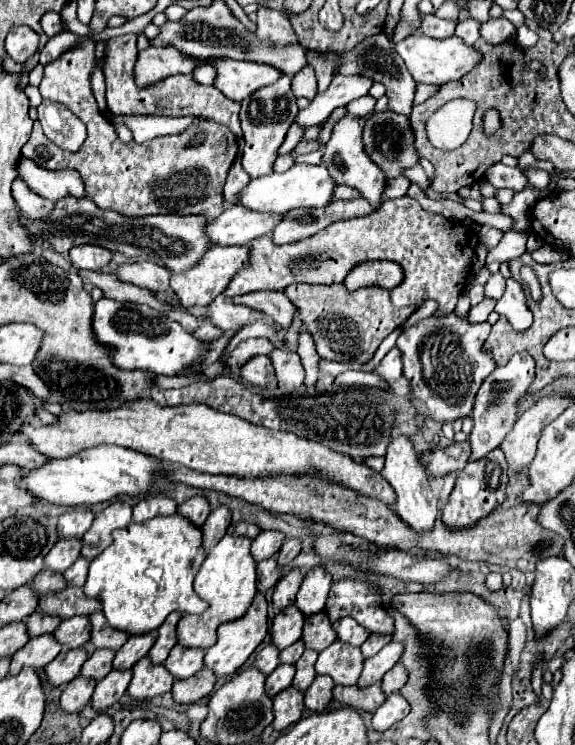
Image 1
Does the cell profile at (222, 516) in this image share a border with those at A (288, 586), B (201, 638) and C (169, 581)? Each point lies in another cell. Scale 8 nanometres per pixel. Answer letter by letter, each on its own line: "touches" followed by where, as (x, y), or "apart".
A: apart
B: touches (217, 543)
C: touches (201, 541)

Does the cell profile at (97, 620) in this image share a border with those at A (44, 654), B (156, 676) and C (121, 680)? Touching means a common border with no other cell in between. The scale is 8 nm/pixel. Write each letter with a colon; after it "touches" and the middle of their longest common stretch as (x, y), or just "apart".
A: apart
B: apart
C: apart

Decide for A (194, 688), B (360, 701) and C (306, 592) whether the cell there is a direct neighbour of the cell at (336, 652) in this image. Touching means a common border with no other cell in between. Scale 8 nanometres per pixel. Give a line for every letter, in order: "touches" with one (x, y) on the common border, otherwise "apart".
A: apart
B: touches (346, 685)
C: apart

